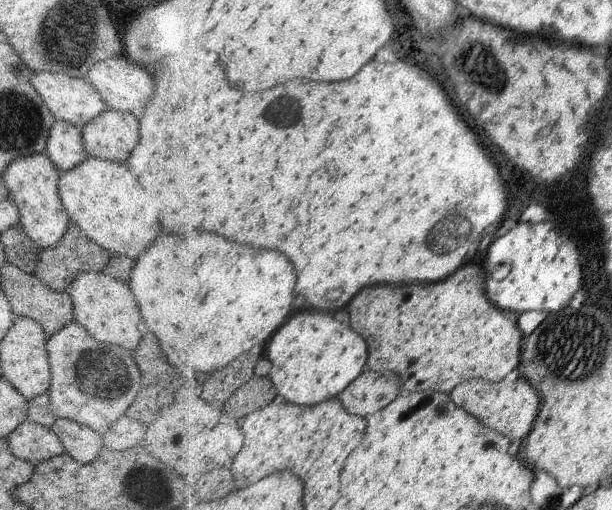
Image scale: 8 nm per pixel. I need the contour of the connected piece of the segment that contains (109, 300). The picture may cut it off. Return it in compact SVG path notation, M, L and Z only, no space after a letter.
M84 272L79 273L65 291L70 294L73 303L74 321L85 327L100 343L133 351L149 332L127 282L116 280L103 272Z

